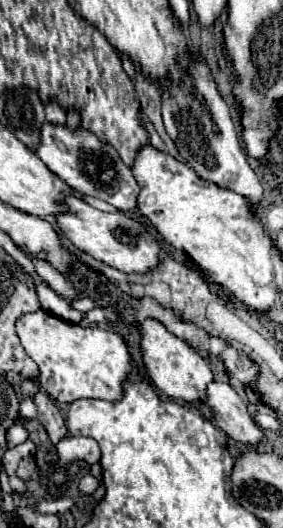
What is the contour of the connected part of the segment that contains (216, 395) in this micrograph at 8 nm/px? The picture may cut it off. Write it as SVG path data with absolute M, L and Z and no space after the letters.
M212 382L206 392L206 406L214 414L218 428L224 430L232 440L242 442L248 448L266 440L264 430L254 422L244 400L230 384Z

